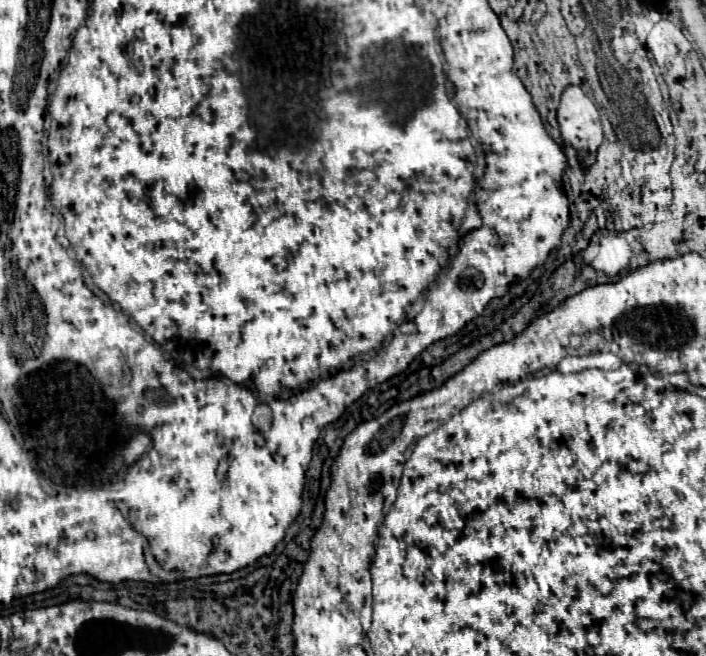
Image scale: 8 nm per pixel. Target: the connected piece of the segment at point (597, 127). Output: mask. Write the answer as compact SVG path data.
M567 86L563 90L557 120L563 142L579 150L583 166L591 166L595 162L595 150L603 142L603 130L599 112L581 86Z

